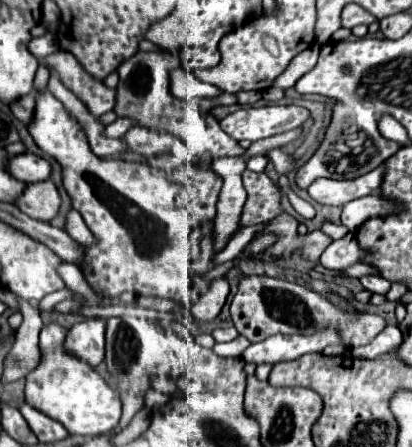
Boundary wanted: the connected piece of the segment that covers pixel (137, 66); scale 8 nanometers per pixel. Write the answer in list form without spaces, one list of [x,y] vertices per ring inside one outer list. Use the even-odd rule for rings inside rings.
[[[157,49],[151,53],[139,51],[131,59],[123,61],[117,67],[119,83],[115,89],[117,101],[115,101],[115,109],[113,109],[117,113],[117,117],[129,117],[139,127],[175,135],[183,143],[193,141],[193,139],[185,139],[185,131],[193,131],[193,127],[185,127],[185,121],[181,121],[183,101],[177,99],[169,89],[169,71],[179,65],[181,65],[181,59],[177,55],[171,55],[169,51],[163,51],[163,49]]]

